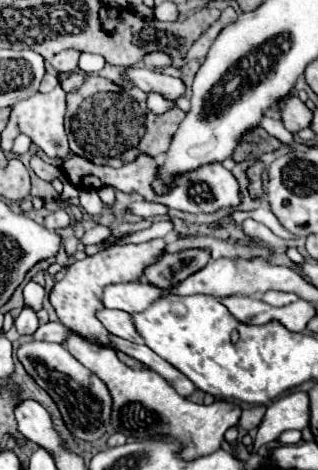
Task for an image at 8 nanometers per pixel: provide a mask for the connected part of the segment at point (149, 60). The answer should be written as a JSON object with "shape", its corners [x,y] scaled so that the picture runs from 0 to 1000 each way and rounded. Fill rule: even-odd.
{"shape":[[[465,111],[465,115],[453,115],[447,132],[465,145],[484,145],[484,140],[528,140],[535,136],[535,123],[516,111]]]}

